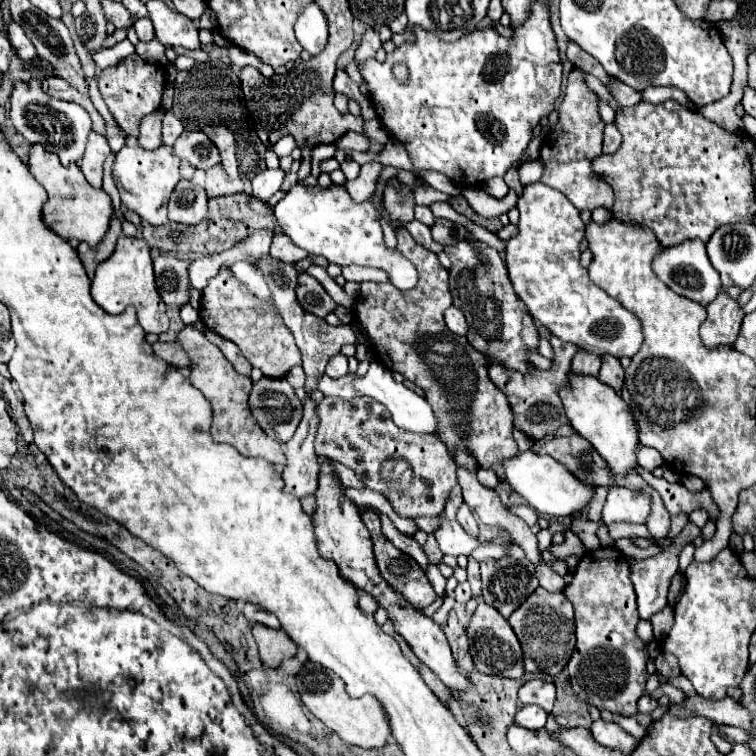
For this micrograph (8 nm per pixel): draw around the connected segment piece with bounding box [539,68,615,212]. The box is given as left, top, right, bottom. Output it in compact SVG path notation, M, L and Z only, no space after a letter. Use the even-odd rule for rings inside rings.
M577 68L571 70L571 74L567 76L565 98L559 106L559 120L555 128L549 130L541 148L541 162L545 166L545 172L539 182L563 192L579 212L583 210L593 212L595 208L611 210L615 202L613 188L591 168L593 160L603 154L601 150L603 126L605 122L599 118L597 112L597 94L587 88L581 70Z

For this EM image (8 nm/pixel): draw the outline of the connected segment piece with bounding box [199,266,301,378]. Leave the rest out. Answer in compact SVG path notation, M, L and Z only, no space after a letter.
M223 266L215 278L209 280L201 294L201 308L199 308L203 324L221 334L223 338L235 342L243 356L259 368L265 376L271 378L283 378L293 366L301 364L301 354L295 344L293 334L281 324L275 322L267 304L259 302L255 296L249 294L249 290L235 280L231 270Z

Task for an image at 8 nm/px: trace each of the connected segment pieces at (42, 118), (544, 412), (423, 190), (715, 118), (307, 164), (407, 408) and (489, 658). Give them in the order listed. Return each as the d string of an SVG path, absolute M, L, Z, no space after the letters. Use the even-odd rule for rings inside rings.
M35 80L35 84L15 81L13 96L11 96L11 120L13 120L13 126L25 136L27 142L41 144L47 152L57 154L63 164L77 162L83 156L85 140L87 140L87 134L91 132L91 118L89 118L87 110L73 102L49 98L41 90L39 80ZM47 104L51 104L49 110L45 110ZM31 106L39 106L41 110L27 110Z
M551 336L549 342L554 351L554 357L553 368L547 372L531 368L529 374L521 374L521 372L503 368L495 360L489 364L489 378L507 396L511 410L513 410L513 416L515 416L515 426L521 432L525 432L531 440L543 440L547 434L555 434L563 424L569 422L565 412L563 412L559 390L567 388L567 384L569 384L569 366L571 366L575 352L577 352L577 346L565 344L556 336Z
M428 186L416 188L414 198L417 205L430 206L434 202L449 201L451 196Z
M729 92L727 98L723 98L721 102L703 106L703 108L699 108L699 112L701 112L705 118L709 118L711 122L723 126L725 130L737 132L737 130L743 130L743 120L735 114L735 104L737 104L739 100L741 100L741 96Z
M305 147L302 152L301 166L297 172L298 180L302 181L311 174L311 150Z
M371 362L369 372L365 376L355 376L353 388L363 396L369 396L369 398L375 398L377 402L381 402L391 412L391 418L399 428L405 428L405 430L411 430L411 432L429 432L429 434L435 432L437 418L433 416L433 410L427 404L427 400L423 396L417 396L405 384L395 382L393 376L391 376L391 370L381 366L379 362Z
M479 602L475 614L469 622L467 636L469 636L471 656L473 656L473 662L479 672L497 674L503 678L521 678L523 676L523 652L521 652L519 640L517 640L515 632L511 630L509 622L493 606Z

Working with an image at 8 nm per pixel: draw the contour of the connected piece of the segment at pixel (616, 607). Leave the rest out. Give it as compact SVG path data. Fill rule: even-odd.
M601 546L597 550L585 552L585 556L579 560L579 566L573 574L573 580L569 586L565 586L563 594L571 600L575 608L575 626L577 626L577 644L575 652L567 664L569 670L569 682L575 690L575 694L585 700L591 706L597 706L599 710L609 710L617 714L631 716L637 710L637 700L645 690L647 682L647 648L635 634L635 626L639 622L639 614L635 608L635 590L629 578L629 562L627 558L615 548L615 546Z

